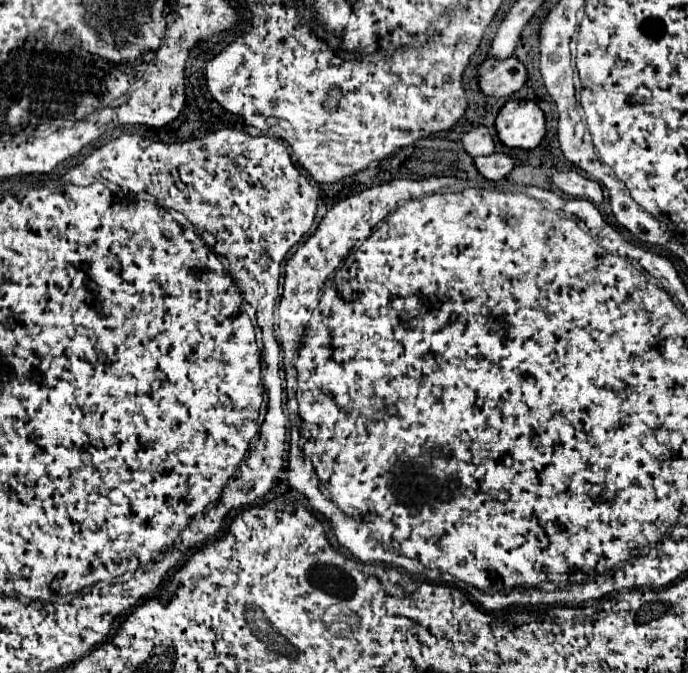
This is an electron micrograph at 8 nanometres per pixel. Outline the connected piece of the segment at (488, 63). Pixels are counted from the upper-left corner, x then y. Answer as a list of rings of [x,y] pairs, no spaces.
[[[488,58],[480,66],[480,88],[484,94],[506,98],[518,92],[528,78],[526,66],[516,58]]]

